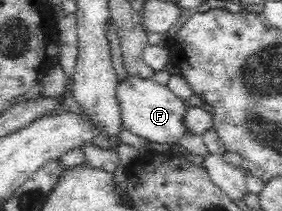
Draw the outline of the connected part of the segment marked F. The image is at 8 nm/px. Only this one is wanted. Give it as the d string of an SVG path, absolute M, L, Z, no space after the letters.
M127 73L123 80L118 81L116 99L120 106L122 126L141 138L173 145L187 131L184 126L184 100L179 99L167 85L163 86L152 78L139 78Z

